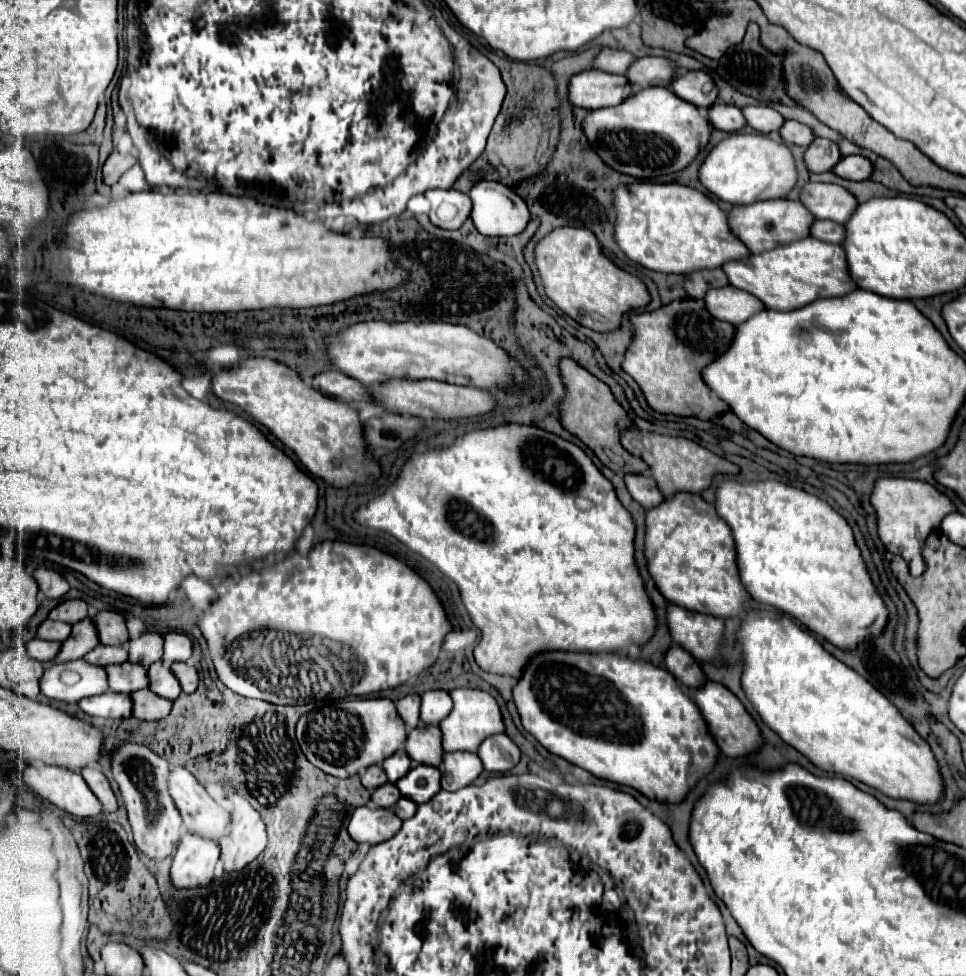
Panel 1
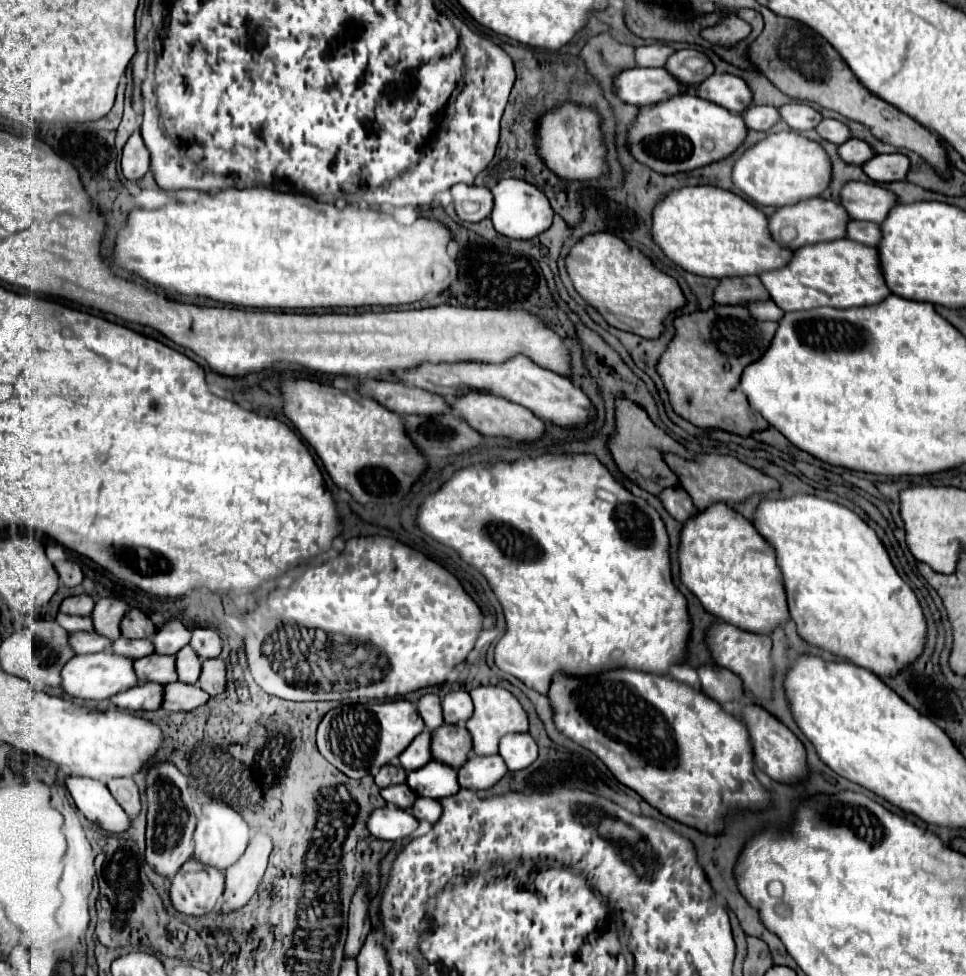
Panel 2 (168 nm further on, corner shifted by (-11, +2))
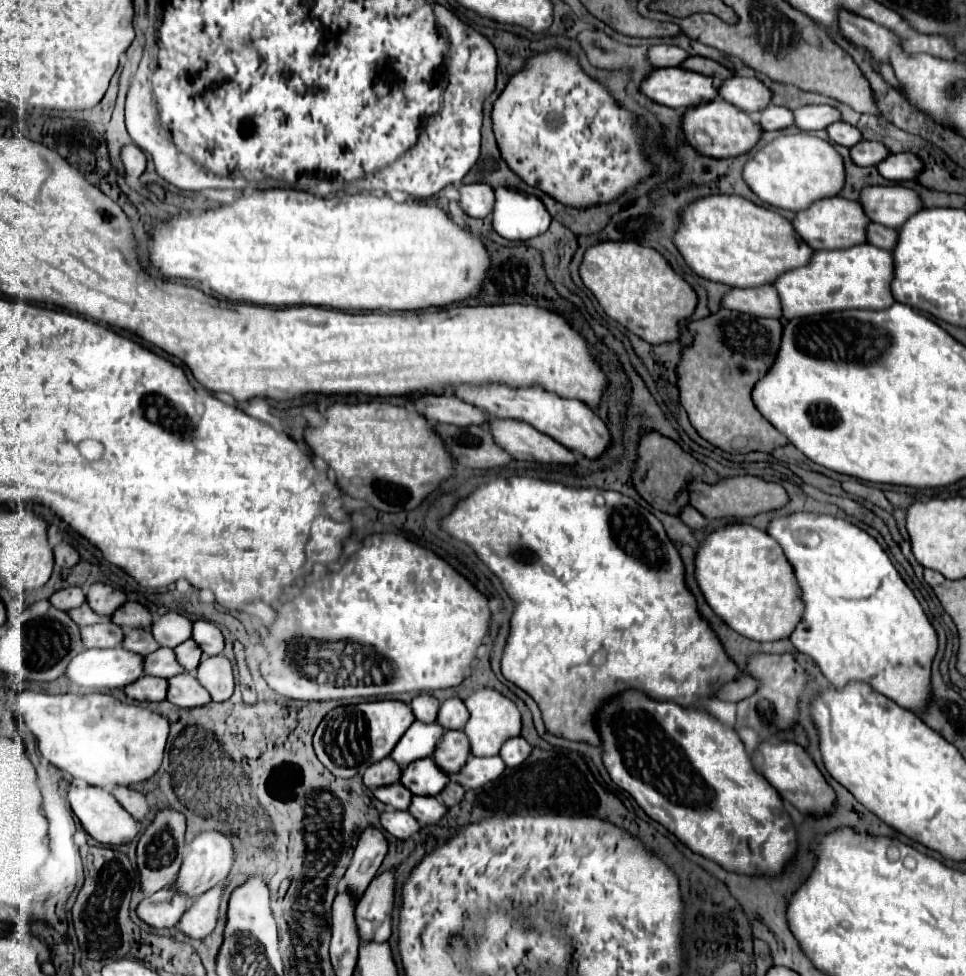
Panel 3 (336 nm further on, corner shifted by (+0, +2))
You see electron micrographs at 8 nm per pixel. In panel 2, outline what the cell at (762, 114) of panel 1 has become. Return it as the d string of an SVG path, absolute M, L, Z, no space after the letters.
M786 104L780 108L780 116L782 120L796 132L804 132L804 130L812 130L820 124L822 114L816 112L812 106L808 104Z

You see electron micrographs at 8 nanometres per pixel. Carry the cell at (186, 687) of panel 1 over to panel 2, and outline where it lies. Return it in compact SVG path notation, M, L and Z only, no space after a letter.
M222 658L204 660L198 684L210 696L222 694L226 690L226 662Z

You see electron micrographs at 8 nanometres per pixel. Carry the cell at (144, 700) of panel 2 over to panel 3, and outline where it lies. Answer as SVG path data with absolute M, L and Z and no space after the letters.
M141 676L137 682L125 686L123 692L133 702L161 702L167 694L167 680Z

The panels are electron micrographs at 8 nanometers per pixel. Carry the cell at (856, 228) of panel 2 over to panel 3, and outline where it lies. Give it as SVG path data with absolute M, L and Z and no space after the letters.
M873 222L867 224L865 234L867 234L867 242L869 244L875 244L875 246L885 248L885 250L889 250L889 246L893 246L893 238L897 238L897 230L891 230L891 228L885 228L885 226L877 226Z

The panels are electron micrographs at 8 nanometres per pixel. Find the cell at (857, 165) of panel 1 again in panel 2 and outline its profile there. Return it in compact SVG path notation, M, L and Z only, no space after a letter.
M878 154L862 168L874 182L896 182L906 178L910 170L910 160L904 154Z

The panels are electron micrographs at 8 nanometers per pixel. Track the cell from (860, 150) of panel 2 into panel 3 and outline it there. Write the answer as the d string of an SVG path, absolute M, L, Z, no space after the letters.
M859 142L855 144L853 148L849 148L849 154L851 154L851 160L857 164L857 166L875 166L879 164L883 158L887 158L887 148L879 142Z

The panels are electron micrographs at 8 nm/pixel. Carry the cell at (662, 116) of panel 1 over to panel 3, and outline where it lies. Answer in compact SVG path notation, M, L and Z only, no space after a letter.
M719 98L707 104L687 108L681 116L681 130L687 142L693 142L695 130L703 130L707 136L711 136L711 144L697 150L701 156L709 156L709 158L731 158L731 156L745 154L759 142L763 132L761 126L757 126L757 122L753 120L753 116L737 110L735 106L729 106L729 102L721 102Z

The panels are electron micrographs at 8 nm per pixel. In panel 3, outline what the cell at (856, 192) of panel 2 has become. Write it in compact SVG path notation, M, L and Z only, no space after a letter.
M865 186L861 188L857 202L871 222L895 230L905 222L905 218L909 218L909 214L921 210L919 196L903 186Z

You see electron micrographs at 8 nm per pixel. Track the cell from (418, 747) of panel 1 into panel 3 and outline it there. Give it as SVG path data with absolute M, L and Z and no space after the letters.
M447 730L433 752L433 760L449 776L457 774L469 756L469 740L461 730Z

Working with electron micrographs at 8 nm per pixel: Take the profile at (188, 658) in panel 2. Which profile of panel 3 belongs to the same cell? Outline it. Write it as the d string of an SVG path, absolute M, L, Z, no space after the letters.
M185 640L183 644L179 644L175 648L175 656L177 656L177 662L187 670L187 672L195 672L197 666L199 666L199 660L201 660L201 650L199 646L193 642L193 640Z

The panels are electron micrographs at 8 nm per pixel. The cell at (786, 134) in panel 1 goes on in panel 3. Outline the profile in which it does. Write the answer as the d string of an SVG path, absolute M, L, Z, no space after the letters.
M835 122L835 124L827 126L827 134L829 134L829 138L835 144L841 144L841 146L847 146L847 148L851 148L857 142L863 140L861 138L861 132L857 128L853 128L853 126L845 124L845 122Z

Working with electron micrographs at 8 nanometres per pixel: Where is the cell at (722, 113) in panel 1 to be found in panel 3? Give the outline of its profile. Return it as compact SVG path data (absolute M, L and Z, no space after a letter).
M769 104L755 118L763 130L783 130L787 126L793 126L793 114L791 114L791 110L787 110L783 106Z

